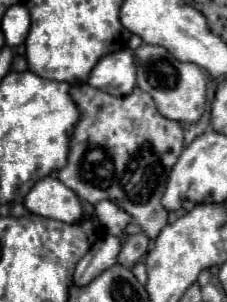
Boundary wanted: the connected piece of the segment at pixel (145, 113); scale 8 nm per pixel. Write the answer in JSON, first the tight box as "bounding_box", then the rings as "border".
{"bounding_box":[58,83,184,239],"border":[[[82,83],[74,85],[70,95],[78,103],[82,119],[72,133],[70,157],[66,167],[58,171],[58,179],[92,205],[102,199],[116,203],[132,215],[148,237],[156,239],[168,219],[168,213],[160,207],[160,195],[176,159],[184,151],[182,125],[164,119],[156,111],[152,97],[140,87],[132,95],[114,97]]]}

